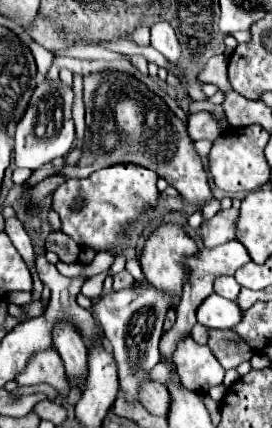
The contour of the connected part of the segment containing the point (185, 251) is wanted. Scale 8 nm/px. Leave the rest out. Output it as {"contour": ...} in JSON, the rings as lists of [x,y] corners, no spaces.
{"contour":[[[162,225],[158,231],[154,231],[142,251],[140,257],[140,265],[142,271],[146,275],[146,281],[160,293],[166,293],[172,297],[172,301],[176,303],[182,295],[182,287],[186,281],[186,259],[188,257],[196,257],[198,255],[198,247],[196,243],[176,225]]]}

